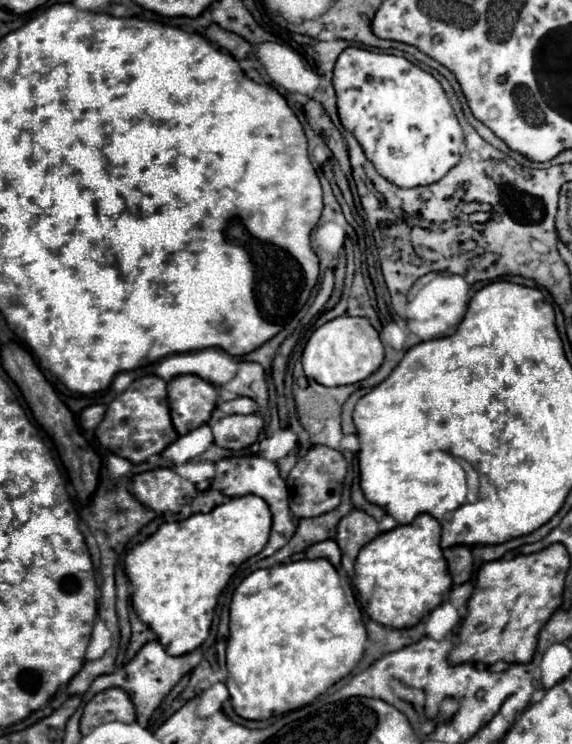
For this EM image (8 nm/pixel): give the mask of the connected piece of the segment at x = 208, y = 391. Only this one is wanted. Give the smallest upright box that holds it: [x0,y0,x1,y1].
[167,374,217,434]

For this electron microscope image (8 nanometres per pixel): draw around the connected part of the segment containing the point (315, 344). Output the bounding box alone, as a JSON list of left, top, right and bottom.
[303,316,383,386]

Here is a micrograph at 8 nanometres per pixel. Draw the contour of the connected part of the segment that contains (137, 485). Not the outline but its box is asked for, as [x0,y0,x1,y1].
[131,468,197,512]

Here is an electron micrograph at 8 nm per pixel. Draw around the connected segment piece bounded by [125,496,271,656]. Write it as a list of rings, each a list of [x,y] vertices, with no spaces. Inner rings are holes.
[[[239,496],[207,514],[165,522],[153,536],[129,550],[125,570],[133,586],[133,608],[157,634],[167,654],[183,656],[207,640],[219,594],[239,566],[265,548],[269,534],[267,502],[259,496]]]

